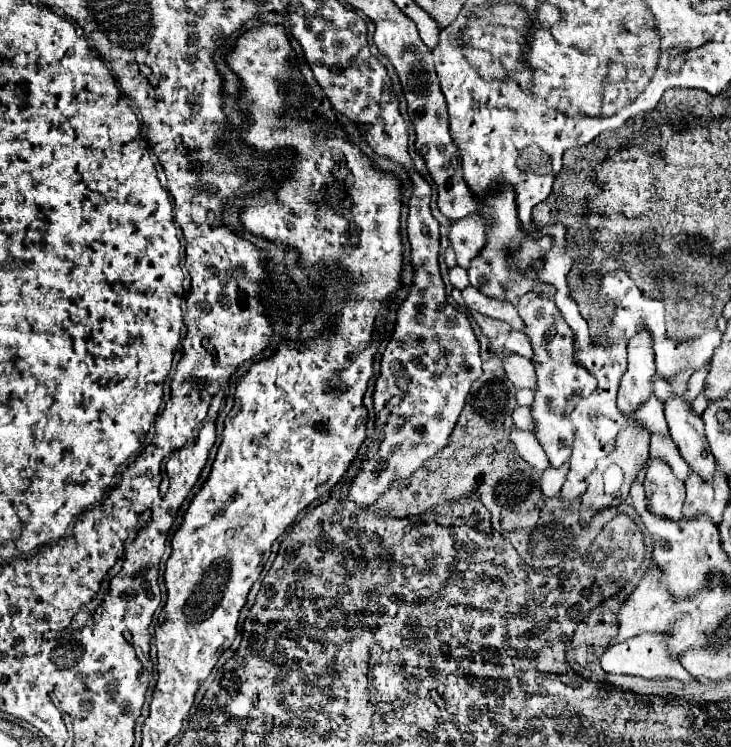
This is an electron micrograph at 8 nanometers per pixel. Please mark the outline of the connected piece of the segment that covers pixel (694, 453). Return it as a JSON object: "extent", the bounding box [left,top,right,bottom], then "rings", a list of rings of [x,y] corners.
{"extent":[665,392,715,478],"rings":[[[671,392],[671,398],[665,400],[665,418],[673,442],[679,446],[679,452],[687,460],[689,468],[703,478],[711,478],[715,458],[705,436],[705,422],[701,414],[693,412],[693,404],[685,398],[685,392]]]}

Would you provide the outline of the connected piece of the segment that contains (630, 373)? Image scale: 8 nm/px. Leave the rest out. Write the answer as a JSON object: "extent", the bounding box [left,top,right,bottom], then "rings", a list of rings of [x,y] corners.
{"extent":[619,330,655,414],"rings":[[[639,330],[627,344],[629,368],[621,378],[619,386],[619,410],[629,414],[641,402],[651,396],[651,376],[655,374],[655,352],[653,338],[647,330]]]}

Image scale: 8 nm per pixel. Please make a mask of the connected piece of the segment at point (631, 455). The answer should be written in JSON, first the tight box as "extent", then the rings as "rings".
{"extent":[581,424,651,524],"rings":[[[639,424],[625,426],[619,432],[619,436],[615,440],[615,448],[603,460],[597,462],[597,468],[589,476],[589,488],[581,496],[581,500],[583,500],[581,524],[587,524],[597,510],[607,508],[607,506],[617,506],[629,496],[631,484],[635,482],[637,474],[641,470],[645,470],[645,466],[647,466],[647,460],[649,460],[649,438],[651,438],[651,432],[645,430]]]}

